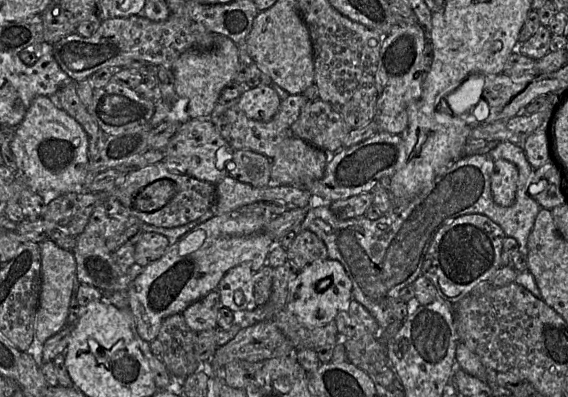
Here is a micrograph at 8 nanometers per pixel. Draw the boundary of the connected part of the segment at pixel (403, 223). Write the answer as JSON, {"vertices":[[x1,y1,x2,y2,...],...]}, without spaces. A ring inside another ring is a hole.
{"vertices":[[503,141,489,154,458,158,407,206,397,203,395,210,382,214,376,220,364,215,340,220,328,206,320,206,310,208,293,231,295,234,311,231,324,242,328,258,339,261,349,276,353,298,372,314,379,329,384,330,392,322,392,309,399,300,401,289,413,284,422,274,424,258,436,231,457,217,466,214,487,216,503,229,506,236,517,240,522,254,527,254,528,236,541,209,527,192,533,170,521,145],[498,159,505,159,518,169,516,197,509,207,496,204,492,197,490,176]]}

